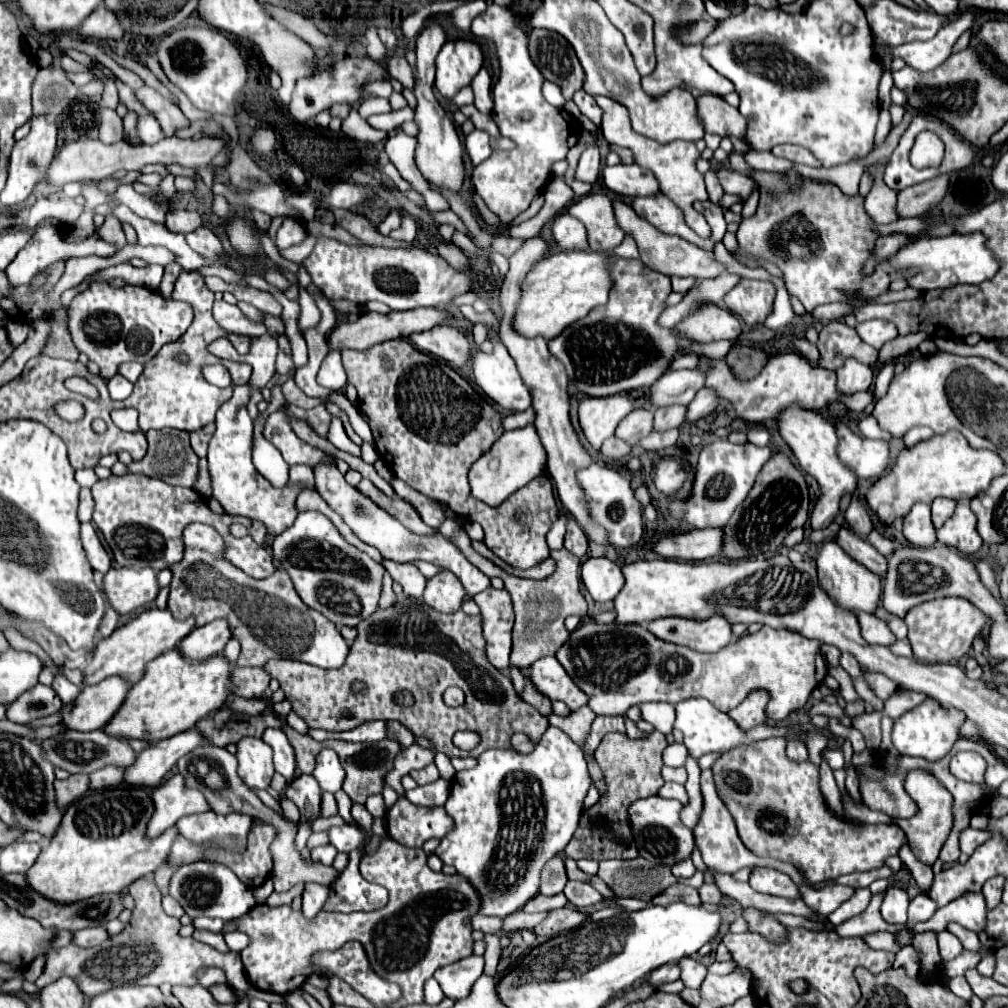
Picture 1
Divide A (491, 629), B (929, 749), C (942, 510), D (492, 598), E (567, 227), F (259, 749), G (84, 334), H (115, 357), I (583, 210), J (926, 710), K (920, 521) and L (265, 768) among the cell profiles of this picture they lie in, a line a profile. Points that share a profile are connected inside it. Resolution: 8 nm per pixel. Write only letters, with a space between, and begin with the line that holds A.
A D
B J
C
E
F L
G H
I
K

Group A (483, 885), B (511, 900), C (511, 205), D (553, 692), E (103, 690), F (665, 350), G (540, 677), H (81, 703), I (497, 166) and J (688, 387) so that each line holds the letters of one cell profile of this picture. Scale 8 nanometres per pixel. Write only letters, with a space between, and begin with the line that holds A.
A B
C I
D G
E H
F
J

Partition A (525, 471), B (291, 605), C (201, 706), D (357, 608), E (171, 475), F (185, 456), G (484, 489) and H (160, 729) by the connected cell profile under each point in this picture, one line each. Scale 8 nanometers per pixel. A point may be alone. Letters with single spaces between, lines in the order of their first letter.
A G
B
C H
D
E F

